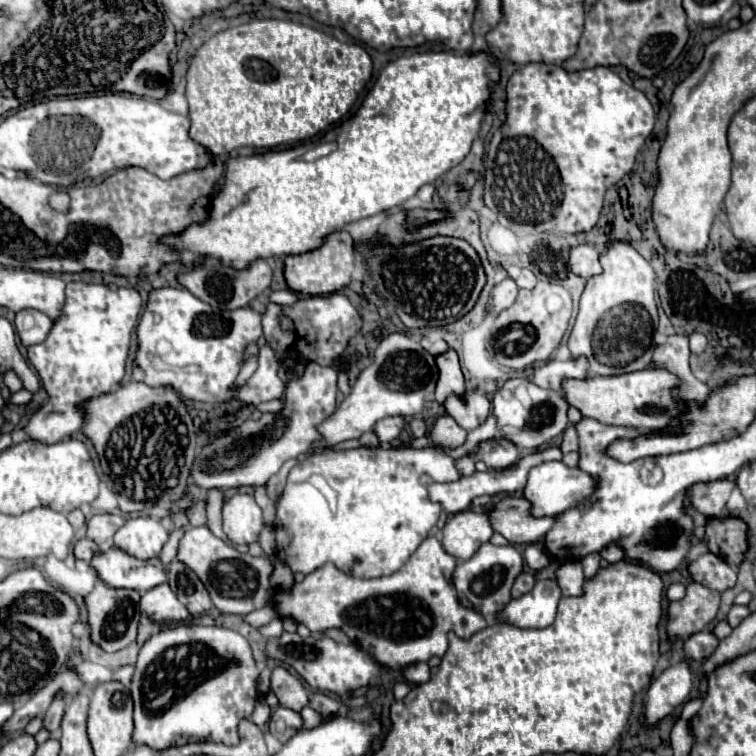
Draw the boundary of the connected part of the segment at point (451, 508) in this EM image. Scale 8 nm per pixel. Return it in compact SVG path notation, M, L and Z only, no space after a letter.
M552 447L552 449L544 449L540 453L532 453L524 459L520 459L516 465L508 467L508 469L502 469L502 471L474 471L470 477L460 477L458 481L452 481L452 483L436 483L430 487L430 499L432 501L438 501L448 513L460 513L460 511L466 511L472 503L472 499L480 497L480 495L498 495L498 493L514 493L518 489L522 489L526 485L526 477L528 477L528 471L538 465L538 463L544 463L544 461L560 461L562 459L562 453L558 447Z

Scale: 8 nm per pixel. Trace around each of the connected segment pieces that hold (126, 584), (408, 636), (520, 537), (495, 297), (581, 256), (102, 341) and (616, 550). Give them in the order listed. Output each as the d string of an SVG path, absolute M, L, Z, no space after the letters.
M118 547L92 557L90 567L98 573L102 583L112 589L134 589L146 593L148 589L166 581L160 559L136 559Z
M426 537L420 547L410 555L400 571L388 577L376 579L354 579L338 571L332 563L322 565L320 569L308 573L304 581L294 583L288 591L274 591L272 593L272 609L278 617L290 617L296 623L306 625L312 633L326 631L326 629L342 629L346 635L362 647L368 655L372 655L382 667L402 671L404 667L420 661L428 661L430 657L442 657L448 649L448 633L454 631L458 637L472 637L486 627L486 621L474 609L460 605L454 585L452 585L452 571L456 567L456 559L450 557L436 537Z
M504 497L486 509L490 525L496 533L502 533L508 543L536 543L552 527L552 517L530 517L528 501L524 497Z
M504 279L502 283L498 283L492 291L492 303L488 305L488 313L498 315L500 311L508 309L514 303L516 293L518 293L518 285L512 279Z
M578 245L570 251L570 261L568 267L572 273L590 279L592 275L598 275L602 271L600 267L600 253L592 245Z
M70 281L60 317L54 321L48 337L28 347L28 359L40 375L48 401L32 415L26 433L44 443L56 443L84 427L84 403L118 389L130 353L132 329L138 323L142 297L136 289L90 285Z
M610 543L606 545L602 551L600 551L602 559L606 559L608 563L616 563L620 559L624 559L624 549L618 545L618 543Z

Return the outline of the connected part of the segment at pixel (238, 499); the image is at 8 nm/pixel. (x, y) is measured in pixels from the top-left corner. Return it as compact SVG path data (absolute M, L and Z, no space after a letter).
M248 493L232 495L224 507L224 533L232 543L254 543L258 539L262 523L262 509L256 505L254 497Z

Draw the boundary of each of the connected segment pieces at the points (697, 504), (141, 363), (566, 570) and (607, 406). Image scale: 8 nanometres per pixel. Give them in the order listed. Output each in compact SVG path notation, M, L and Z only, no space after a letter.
M728 479L696 483L688 489L686 499L696 511L704 515L720 515L732 489L734 489L734 481L728 481Z
M154 289L150 293L146 311L138 325L138 353L132 369L134 381L142 381L152 387L172 385L184 399L202 401L210 405L218 405L230 401L236 395L234 383L242 369L242 353L244 349L260 337L260 319L258 313L250 307L240 307L234 311L220 311L210 307L208 303L196 299L188 289Z
M564 561L556 569L556 581L562 589L562 595L580 595L584 583L584 571L580 561Z
M646 369L612 377L588 377L588 379L564 379L562 395L568 405L576 407L584 417L596 419L606 425L634 427L640 431L652 431L666 427L668 421L682 407L674 401L670 389L678 385L678 377L664 369Z

